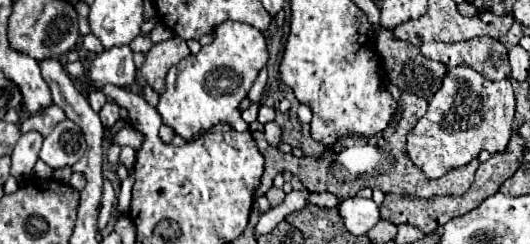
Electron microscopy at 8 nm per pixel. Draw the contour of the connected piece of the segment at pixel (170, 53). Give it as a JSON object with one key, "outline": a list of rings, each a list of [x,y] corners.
{"outline":[[[172,37],[168,41],[152,45],[152,49],[146,53],[146,61],[140,71],[148,81],[148,85],[152,85],[152,89],[160,93],[164,91],[164,77],[168,69],[188,55],[190,55],[190,49],[186,41],[180,37]]]}

